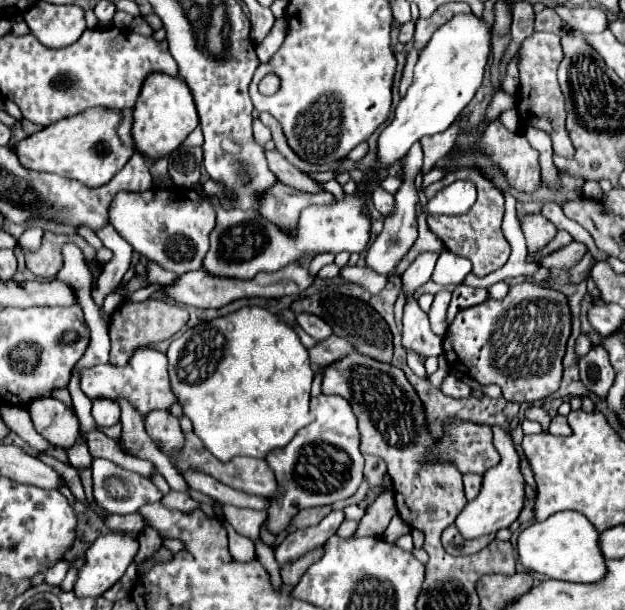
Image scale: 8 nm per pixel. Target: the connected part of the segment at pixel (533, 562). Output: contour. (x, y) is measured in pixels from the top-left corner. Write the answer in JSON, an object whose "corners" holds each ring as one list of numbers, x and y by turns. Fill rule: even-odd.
{"corners":[[557,512,543,522,533,522,517,538,517,556,523,568,567,582,597,582,605,576,605,558,597,546,599,532,579,512]]}

